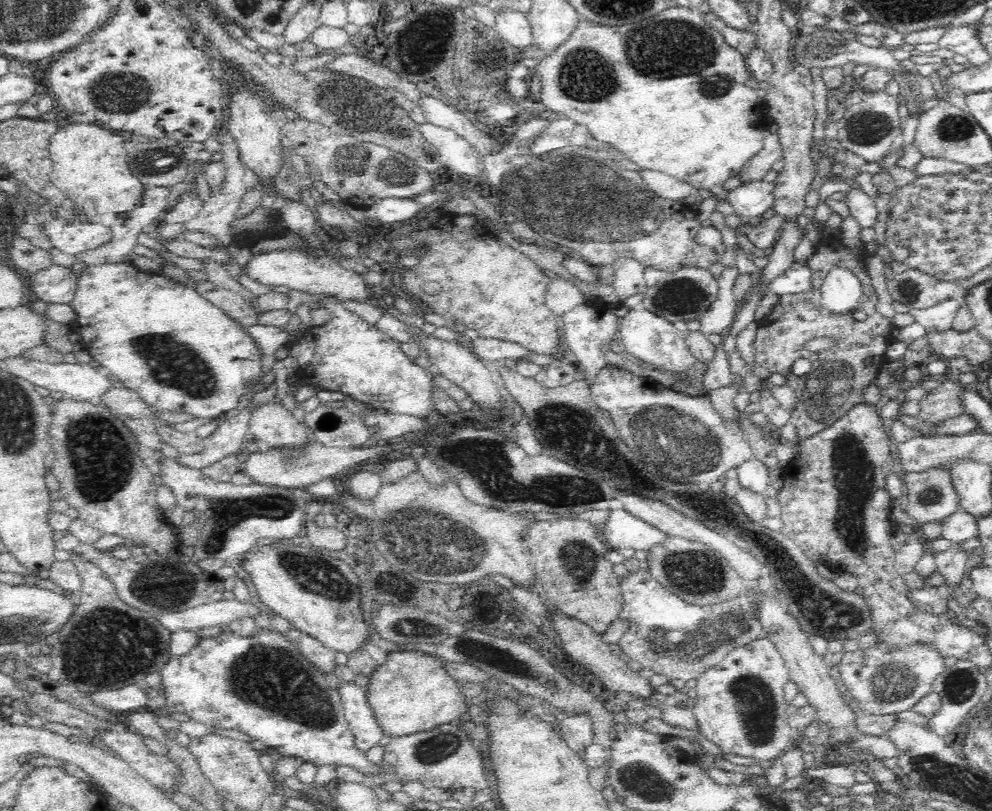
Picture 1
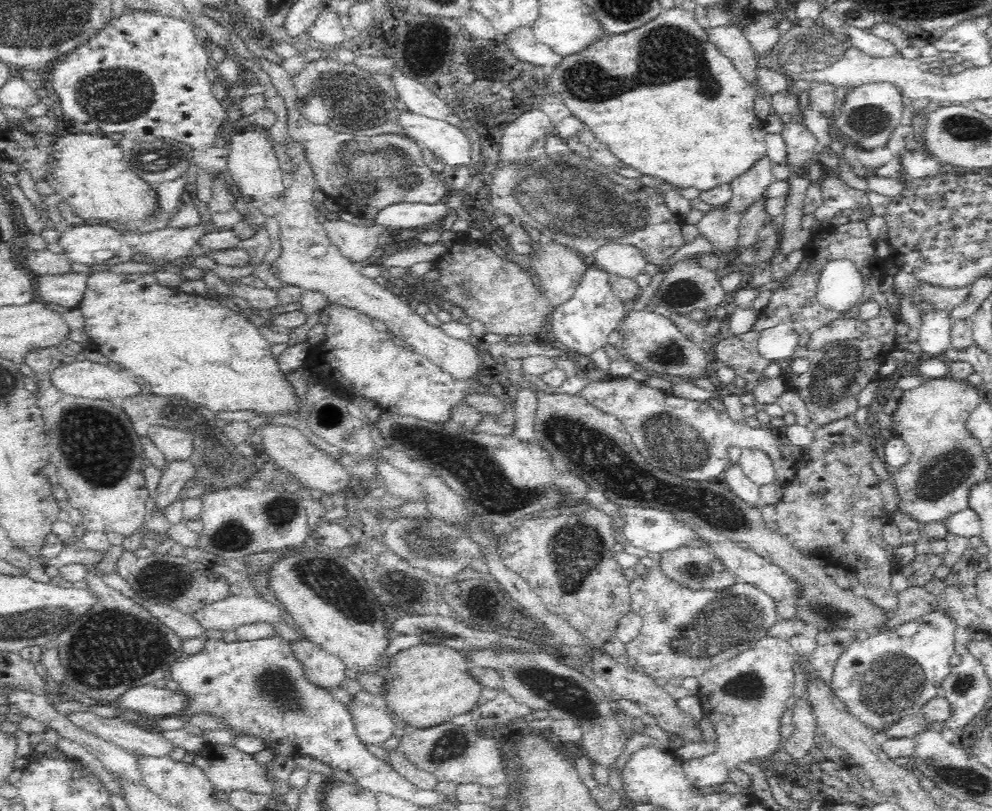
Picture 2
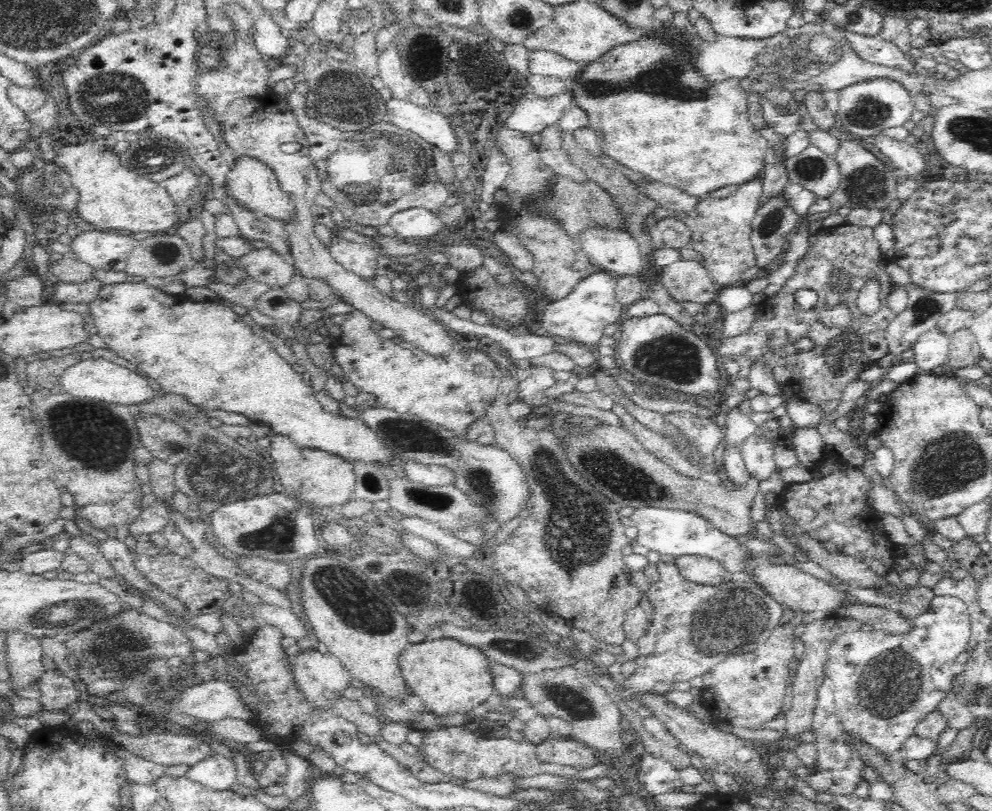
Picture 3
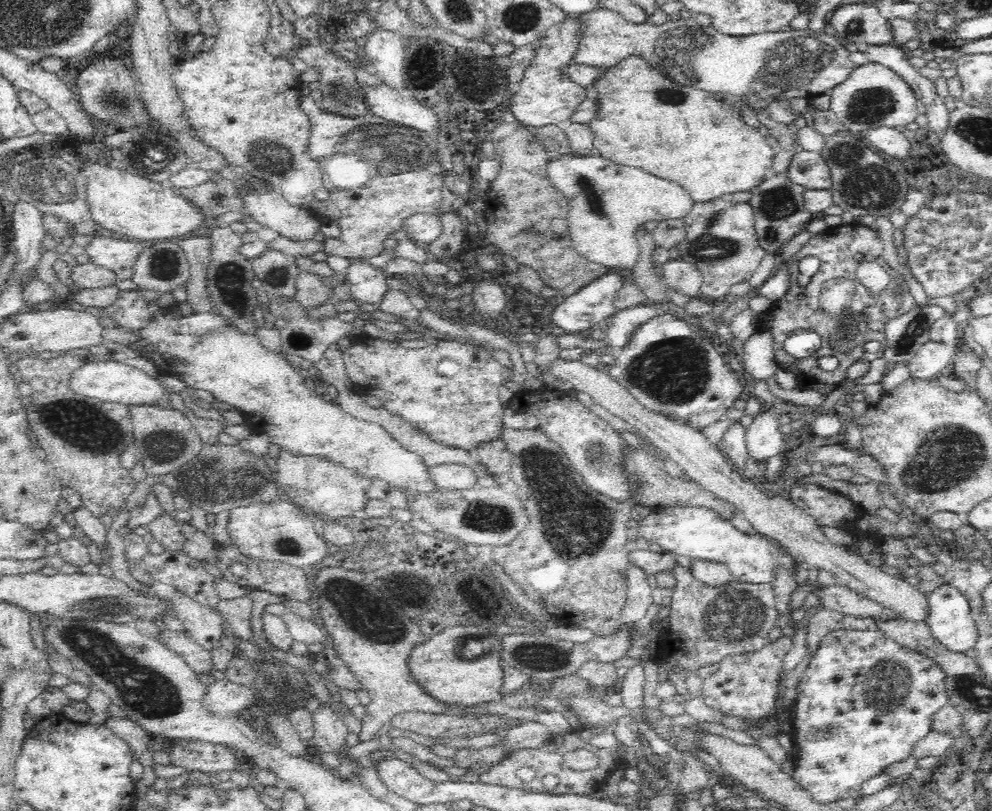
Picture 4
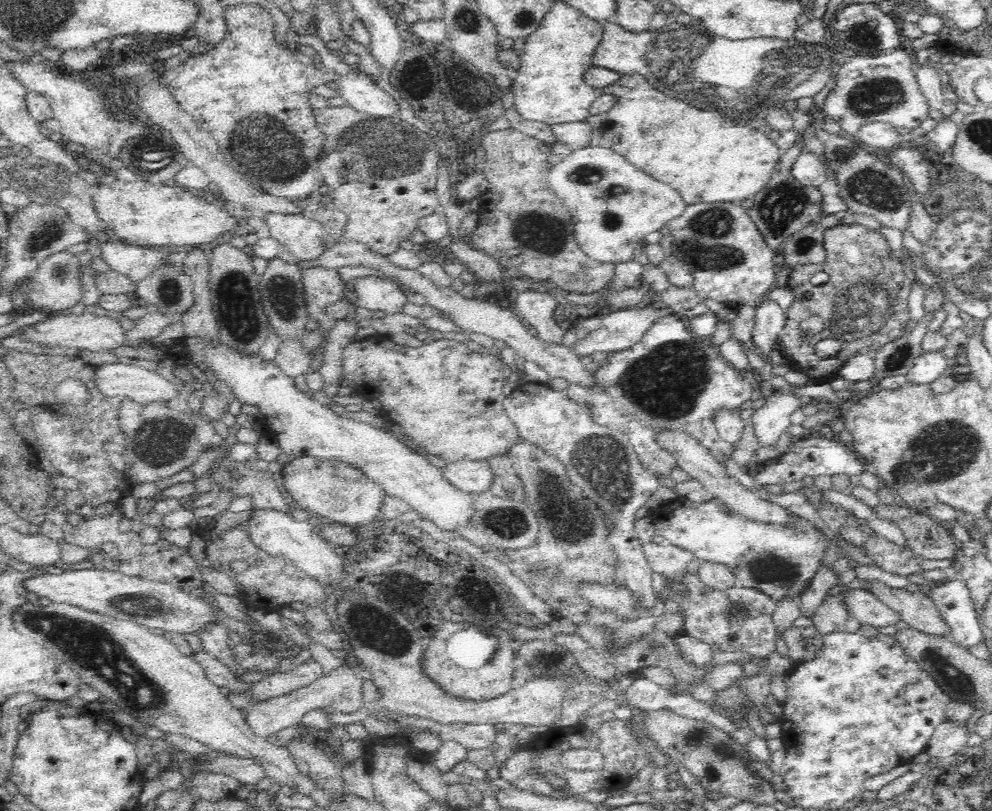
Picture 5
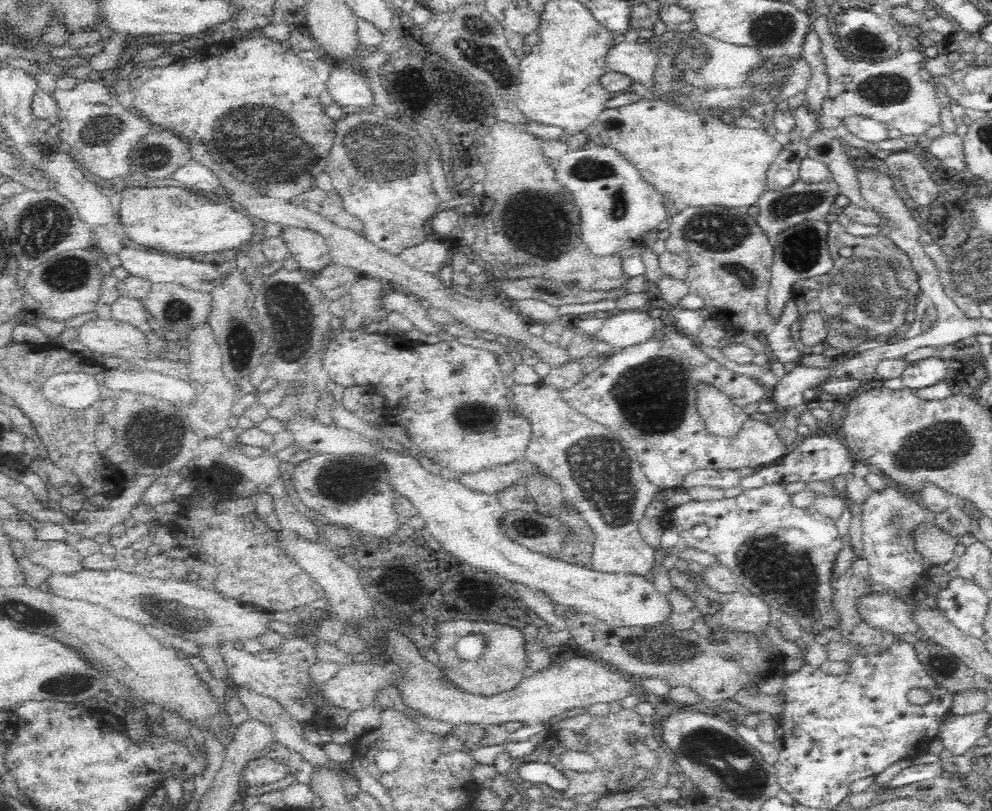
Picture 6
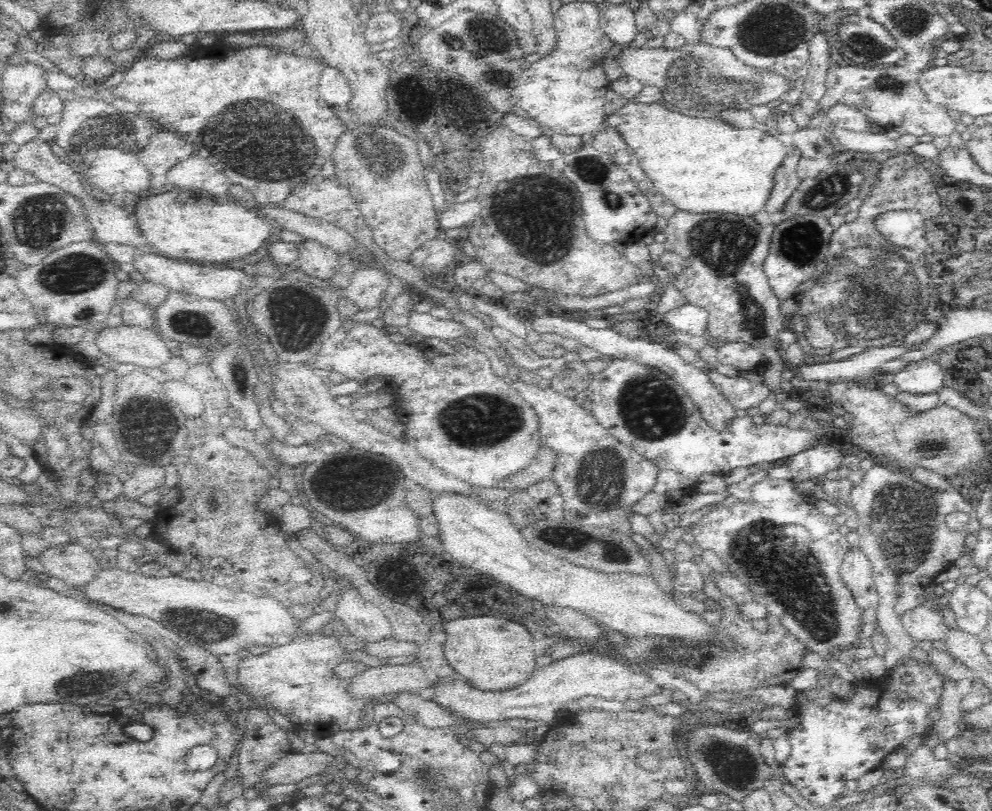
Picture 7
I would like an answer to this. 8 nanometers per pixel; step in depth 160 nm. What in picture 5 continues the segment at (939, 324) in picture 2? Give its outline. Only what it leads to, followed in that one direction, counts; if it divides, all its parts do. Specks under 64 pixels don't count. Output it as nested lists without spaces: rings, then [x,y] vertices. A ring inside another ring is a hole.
[[[943,351],[922,353],[919,358],[914,360],[914,364],[908,373],[906,379],[912,384],[930,384],[940,376],[947,375],[948,359]]]

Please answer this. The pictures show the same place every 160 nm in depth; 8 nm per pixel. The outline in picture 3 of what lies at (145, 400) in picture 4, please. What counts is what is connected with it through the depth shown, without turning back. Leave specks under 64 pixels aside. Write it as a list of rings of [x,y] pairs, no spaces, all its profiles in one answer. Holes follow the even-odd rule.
[[[85,356],[82,361],[69,367],[60,376],[59,382],[68,394],[122,406],[148,402],[159,393],[159,388],[146,376],[133,373],[128,368],[118,366],[114,362],[91,356]]]

